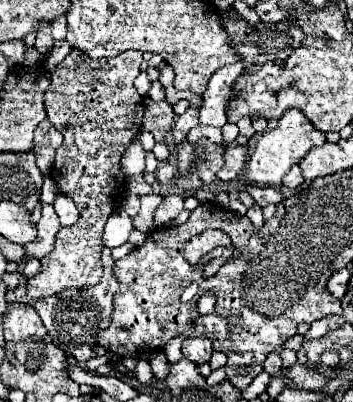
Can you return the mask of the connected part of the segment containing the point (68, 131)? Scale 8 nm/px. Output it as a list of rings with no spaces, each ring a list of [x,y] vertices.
[[[72,48],[52,72],[52,84],[46,90],[44,104],[48,120],[64,134],[64,142],[56,150],[52,178],[60,186],[62,194],[76,202],[80,220],[56,234],[54,250],[40,258],[40,272],[30,276],[26,282],[28,296],[54,296],[66,288],[84,288],[100,282],[102,230],[108,216],[120,208],[126,194],[120,158],[142,128],[144,104],[132,84],[140,74],[140,64],[142,54],[138,50],[124,52],[116,58],[108,58],[106,62],[106,58],[94,60],[78,48]]]

